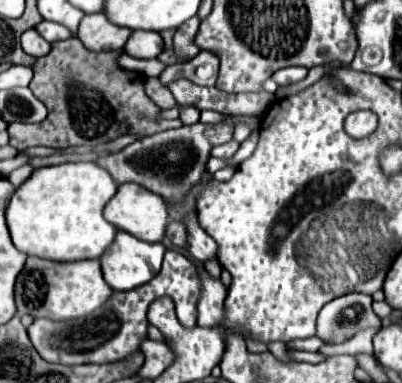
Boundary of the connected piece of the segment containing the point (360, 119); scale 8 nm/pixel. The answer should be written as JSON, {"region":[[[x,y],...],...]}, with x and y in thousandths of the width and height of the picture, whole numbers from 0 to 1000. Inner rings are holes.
{"region":[[[886,290],[861,305],[861,342],[876,358],[920,352],[940,326],[940,305],[925,290]]]}

